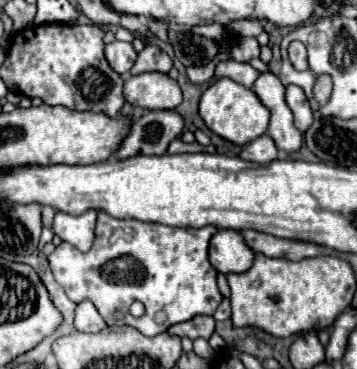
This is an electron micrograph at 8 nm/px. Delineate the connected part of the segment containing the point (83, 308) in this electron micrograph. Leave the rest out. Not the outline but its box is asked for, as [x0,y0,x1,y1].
[74,301,106,333]

